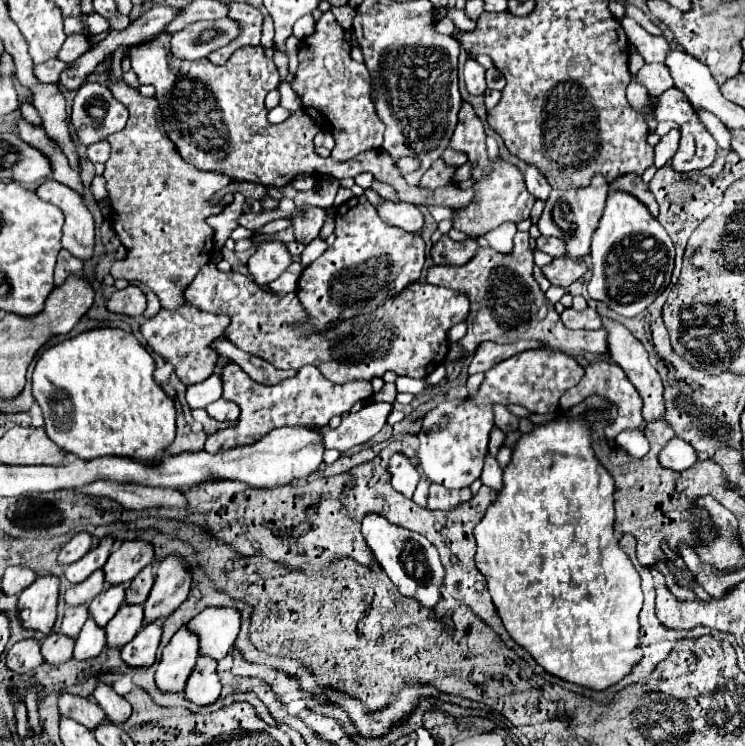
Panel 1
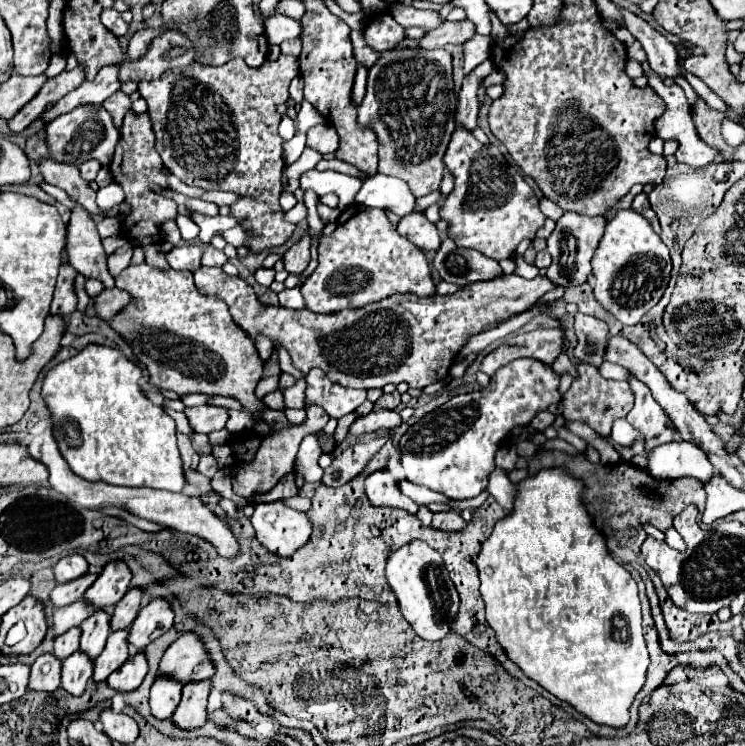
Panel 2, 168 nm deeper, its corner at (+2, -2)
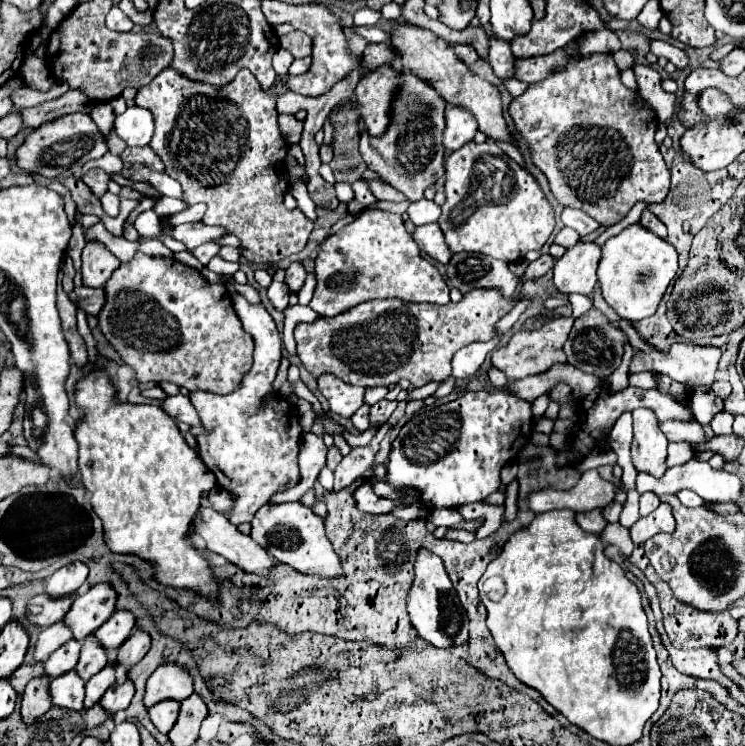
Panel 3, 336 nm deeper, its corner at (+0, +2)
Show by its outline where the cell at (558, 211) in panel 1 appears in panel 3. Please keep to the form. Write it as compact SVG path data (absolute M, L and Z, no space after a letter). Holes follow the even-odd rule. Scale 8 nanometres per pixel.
M577 241L557 259L553 267L553 283L561 293L589 295L597 283L597 263L601 247L593 241Z

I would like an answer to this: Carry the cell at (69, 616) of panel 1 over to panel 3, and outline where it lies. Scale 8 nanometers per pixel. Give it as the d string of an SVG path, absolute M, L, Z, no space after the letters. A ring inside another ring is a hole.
M69 639L65 645L61 645L57 651L49 655L45 661L45 673L53 679L59 677L61 673L67 673L73 669L79 661L79 651L81 651L81 641L79 639Z

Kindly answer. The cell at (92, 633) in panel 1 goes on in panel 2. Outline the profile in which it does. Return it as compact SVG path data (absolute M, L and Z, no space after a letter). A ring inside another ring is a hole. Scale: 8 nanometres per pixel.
M77 651L71 657L67 657L61 665L61 689L65 689L73 697L81 697L91 675L93 663L87 661L87 657L81 651Z

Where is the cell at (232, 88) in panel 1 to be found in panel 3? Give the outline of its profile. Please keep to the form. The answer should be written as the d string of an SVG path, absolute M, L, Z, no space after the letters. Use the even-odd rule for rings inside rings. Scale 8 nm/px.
M169 67L159 77L155 77L149 85L141 87L137 91L135 103L139 107L147 107L153 113L155 121L155 133L151 139L151 149L163 159L165 173L181 183L185 189L185 201L187 203L207 203L207 213L203 223L223 225L229 233L237 235L241 241L241 257L245 257L249 263L269 263L279 261L291 253L297 253L305 247L309 233L313 231L315 223L303 215L301 209L289 211L283 205L283 195L289 191L289 177L285 167L285 157L289 151L289 145L281 137L279 125L277 125L277 97L287 93L289 87L281 81L281 77L275 79L275 83L265 91L257 77L249 69L241 69L237 77L223 85L215 87L209 83L191 81L189 77L179 77L179 73Z

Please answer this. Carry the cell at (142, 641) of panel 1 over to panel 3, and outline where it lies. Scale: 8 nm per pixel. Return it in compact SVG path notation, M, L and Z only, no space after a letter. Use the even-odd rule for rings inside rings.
M127 677L121 685L113 685L105 691L105 695L101 697L101 705L109 711L109 713L115 713L119 709L125 709L129 705L129 701L133 699L135 695L135 685L133 681Z

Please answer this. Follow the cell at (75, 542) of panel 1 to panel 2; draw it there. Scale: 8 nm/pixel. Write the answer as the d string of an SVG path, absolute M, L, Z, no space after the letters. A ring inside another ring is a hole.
M69 555L63 557L55 567L55 581L57 583L67 583L73 581L75 577L83 577L83 573L87 573L87 561L83 559L83 555Z

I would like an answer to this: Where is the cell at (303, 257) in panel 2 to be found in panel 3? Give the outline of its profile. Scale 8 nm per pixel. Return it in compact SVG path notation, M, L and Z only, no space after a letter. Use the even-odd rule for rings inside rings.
M293 261L287 269L285 269L285 273L287 273L287 277L285 277L285 283L289 285L289 289L293 291L293 293L297 293L299 289L301 289L301 285L303 285L303 281L305 281L305 267L303 267L303 263L299 263L299 261Z

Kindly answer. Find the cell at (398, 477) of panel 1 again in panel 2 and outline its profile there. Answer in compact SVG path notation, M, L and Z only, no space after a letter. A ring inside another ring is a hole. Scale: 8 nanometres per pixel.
M375 471L365 479L365 495L375 507L391 507L403 509L411 515L417 515L419 505L405 497L389 471Z

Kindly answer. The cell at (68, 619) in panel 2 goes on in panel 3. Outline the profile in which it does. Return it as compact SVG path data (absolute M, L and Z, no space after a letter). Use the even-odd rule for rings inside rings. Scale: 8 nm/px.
M57 621L57 623L45 627L35 645L35 659L45 661L57 647L61 647L71 637L73 637L73 633L65 621Z

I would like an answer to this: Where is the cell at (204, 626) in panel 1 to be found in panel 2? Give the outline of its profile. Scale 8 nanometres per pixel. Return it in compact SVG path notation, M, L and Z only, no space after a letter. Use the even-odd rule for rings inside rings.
M183 633L171 643L157 669L157 677L175 679L181 685L211 679L213 673L215 667L209 661L209 653L195 633Z

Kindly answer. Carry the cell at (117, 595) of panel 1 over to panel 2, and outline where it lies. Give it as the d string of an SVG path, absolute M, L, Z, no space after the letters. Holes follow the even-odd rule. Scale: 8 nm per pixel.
M95 611L91 617L87 617L81 625L81 651L91 659L95 661L103 647L105 647L105 641L111 633L111 627L109 627L109 615L107 611Z

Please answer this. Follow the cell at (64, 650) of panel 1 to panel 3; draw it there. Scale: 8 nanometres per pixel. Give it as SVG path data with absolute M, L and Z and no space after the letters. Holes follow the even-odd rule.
M41 675L37 679L31 679L25 687L23 701L21 701L21 715L27 723L37 721L41 715L45 715L51 707L51 693L49 693L49 677Z

